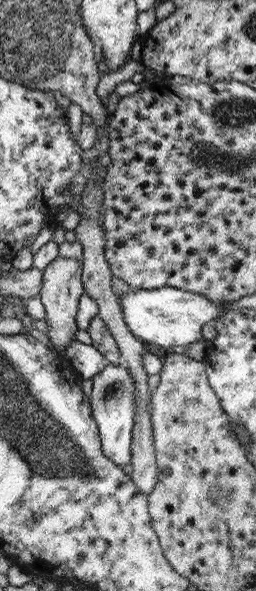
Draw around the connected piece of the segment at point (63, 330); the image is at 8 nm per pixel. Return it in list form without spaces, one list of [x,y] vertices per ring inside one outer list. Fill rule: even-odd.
[[[57,256],[41,270],[39,295],[44,309],[44,317],[47,319],[44,321],[43,332],[47,332],[51,343],[56,347],[66,349],[66,345],[69,340],[73,339],[73,333],[77,330],[75,317],[78,301],[83,292],[81,266],[75,258]]]

